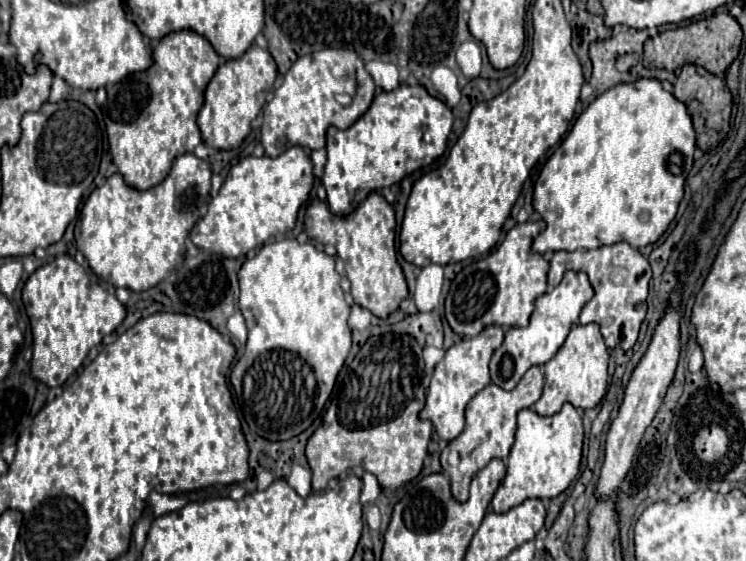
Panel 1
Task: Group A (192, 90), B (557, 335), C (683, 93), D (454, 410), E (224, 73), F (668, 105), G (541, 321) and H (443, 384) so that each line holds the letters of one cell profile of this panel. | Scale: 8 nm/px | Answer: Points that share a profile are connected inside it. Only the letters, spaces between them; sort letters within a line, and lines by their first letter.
A
B G
C
D H
E
F

